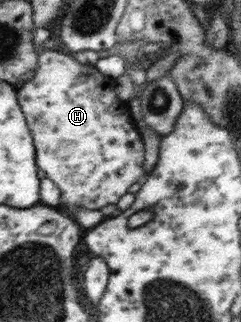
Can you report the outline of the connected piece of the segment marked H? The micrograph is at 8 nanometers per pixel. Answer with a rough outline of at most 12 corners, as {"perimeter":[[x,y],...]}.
{"perimeter":[[42,49],[17,90],[67,208],[116,204],[144,141],[116,79]]}

